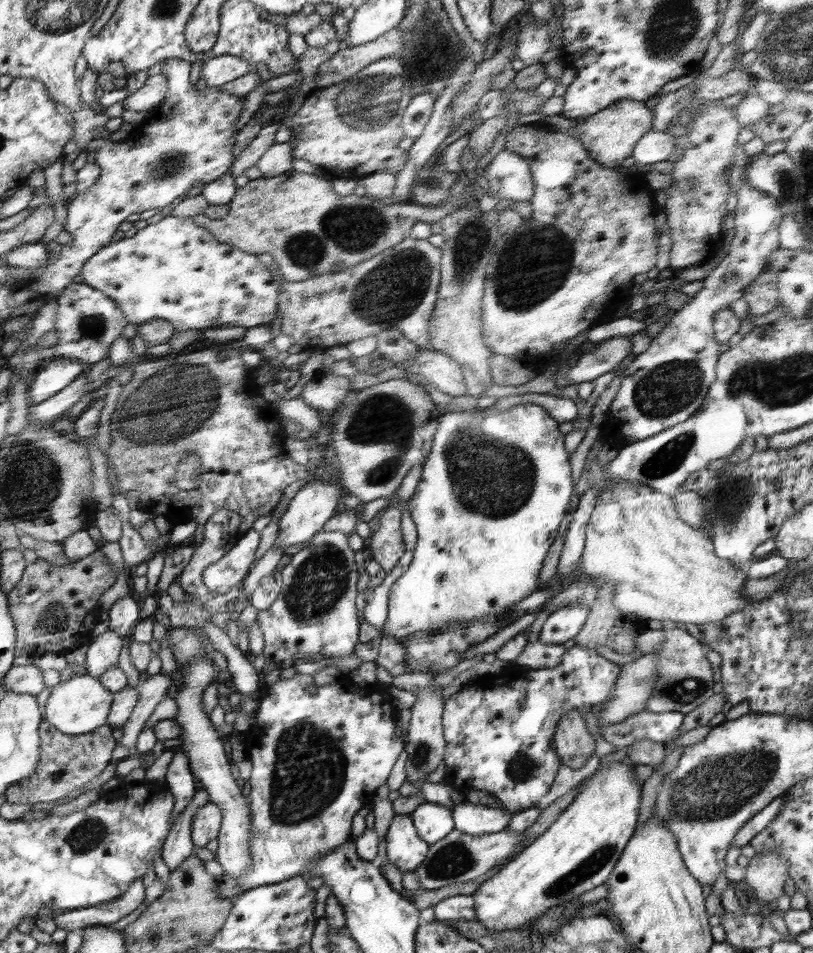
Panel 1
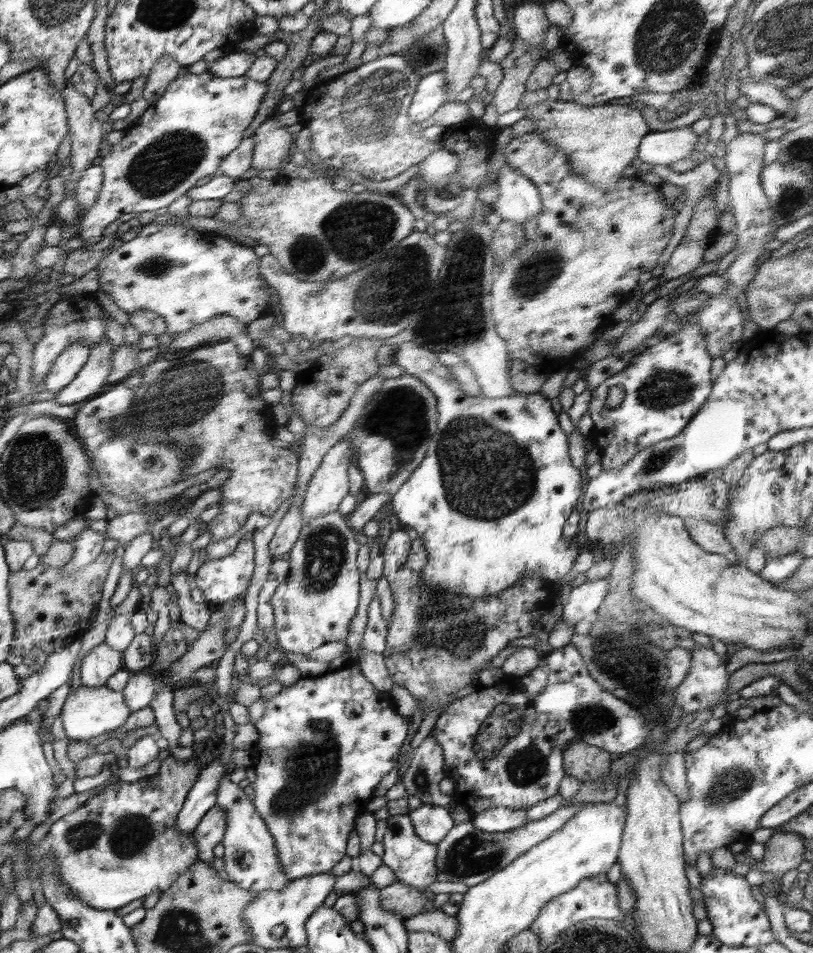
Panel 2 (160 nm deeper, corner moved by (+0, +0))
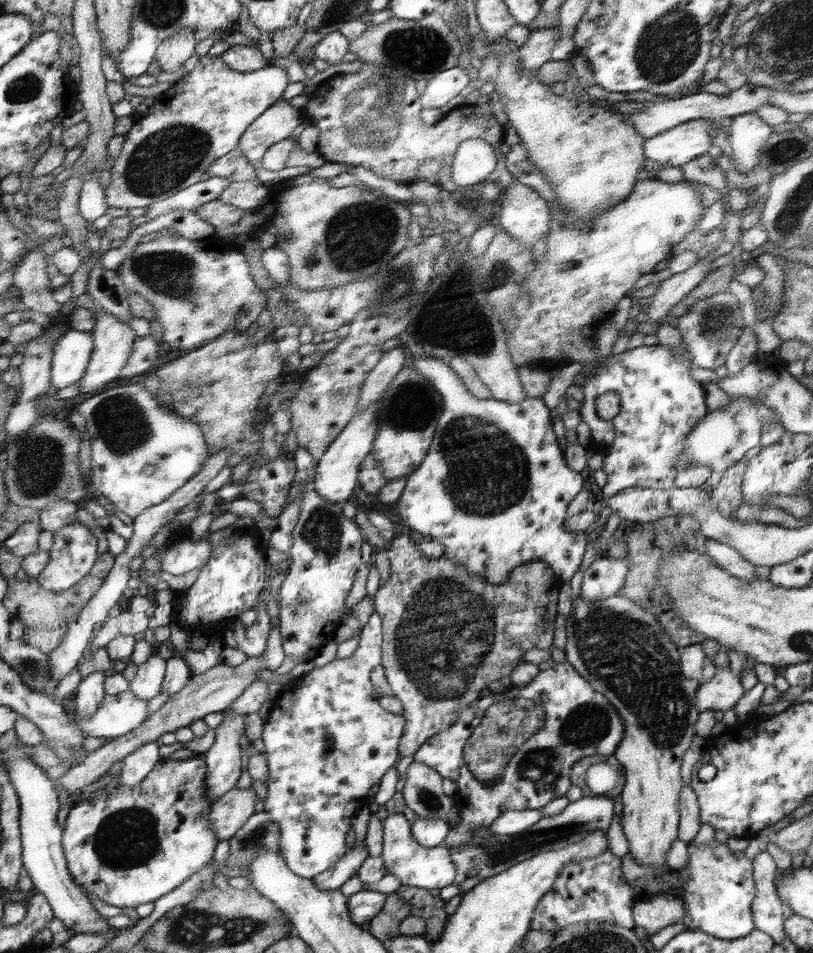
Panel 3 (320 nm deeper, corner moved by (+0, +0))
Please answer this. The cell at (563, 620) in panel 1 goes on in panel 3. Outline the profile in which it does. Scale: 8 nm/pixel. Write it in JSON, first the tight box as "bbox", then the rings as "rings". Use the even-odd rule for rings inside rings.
{"bbox":[580,557,628,602],"rings":[[[626,557],[594,560],[584,573],[580,596],[592,602],[618,594],[628,574],[626,563]]]}

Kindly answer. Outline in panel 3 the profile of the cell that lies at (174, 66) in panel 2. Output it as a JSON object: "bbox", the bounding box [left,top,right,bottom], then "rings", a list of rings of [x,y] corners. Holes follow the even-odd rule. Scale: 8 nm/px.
{"bbox":[155,28,196,73],"rings":[[[184,28],[160,44],[155,59],[162,72],[173,73],[183,68],[184,62],[195,52],[196,37],[195,30]]]}

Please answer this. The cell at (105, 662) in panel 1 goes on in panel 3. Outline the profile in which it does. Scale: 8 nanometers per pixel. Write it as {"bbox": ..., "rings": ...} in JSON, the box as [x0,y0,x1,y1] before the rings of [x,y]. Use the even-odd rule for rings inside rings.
{"bbox":[74,671,108,718],"rings":[[[95,671],[82,677],[79,685],[76,687],[76,714],[74,717],[84,718],[85,716],[94,715],[103,705],[103,698],[106,695],[104,685],[108,672]]]}

